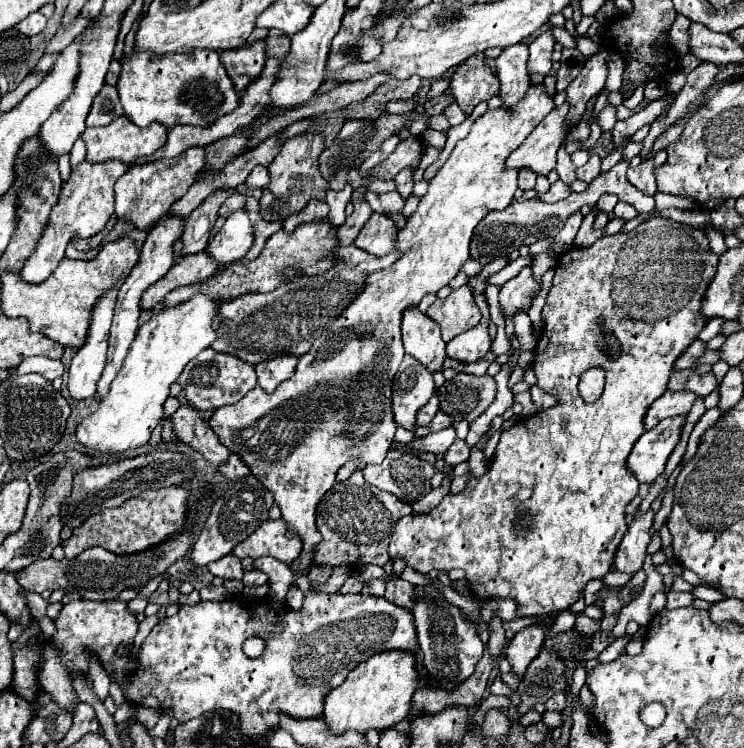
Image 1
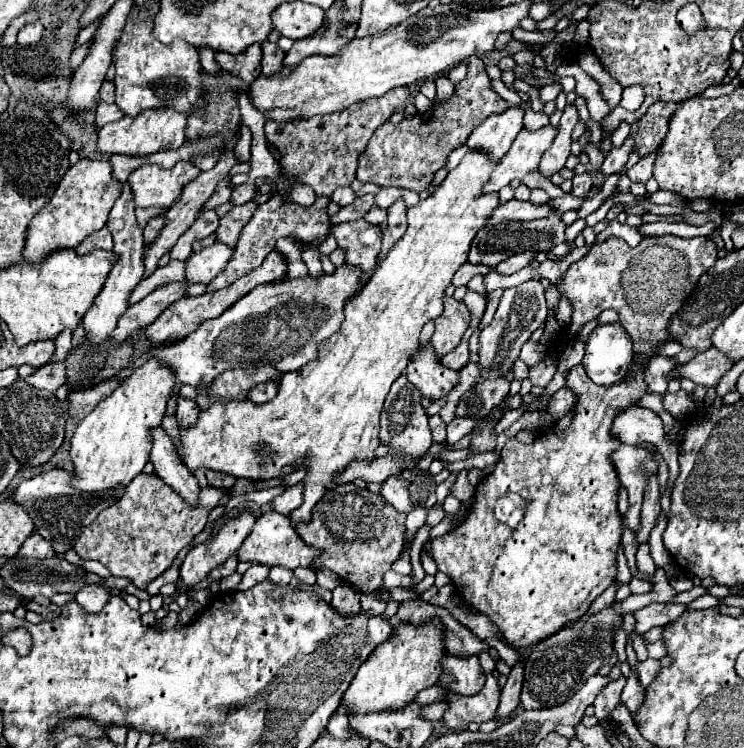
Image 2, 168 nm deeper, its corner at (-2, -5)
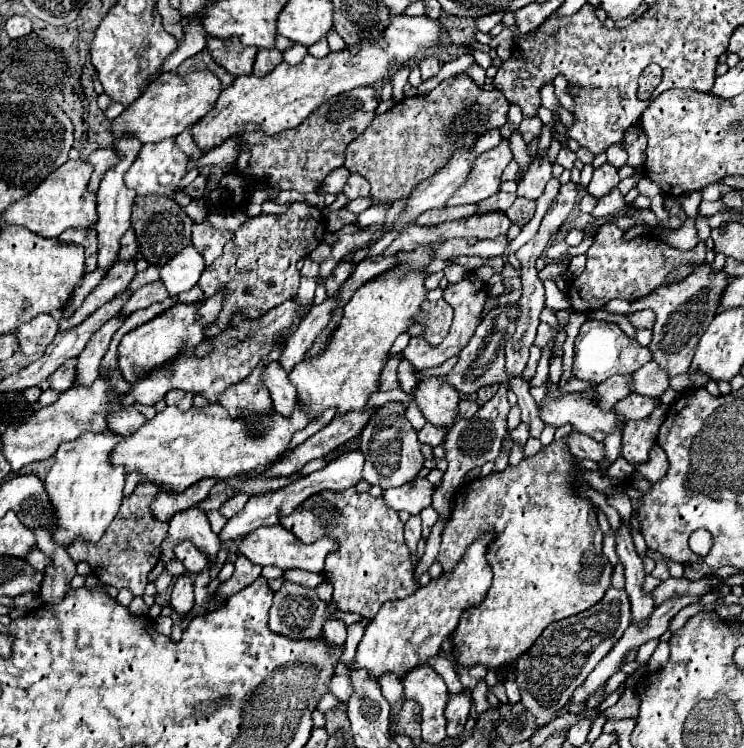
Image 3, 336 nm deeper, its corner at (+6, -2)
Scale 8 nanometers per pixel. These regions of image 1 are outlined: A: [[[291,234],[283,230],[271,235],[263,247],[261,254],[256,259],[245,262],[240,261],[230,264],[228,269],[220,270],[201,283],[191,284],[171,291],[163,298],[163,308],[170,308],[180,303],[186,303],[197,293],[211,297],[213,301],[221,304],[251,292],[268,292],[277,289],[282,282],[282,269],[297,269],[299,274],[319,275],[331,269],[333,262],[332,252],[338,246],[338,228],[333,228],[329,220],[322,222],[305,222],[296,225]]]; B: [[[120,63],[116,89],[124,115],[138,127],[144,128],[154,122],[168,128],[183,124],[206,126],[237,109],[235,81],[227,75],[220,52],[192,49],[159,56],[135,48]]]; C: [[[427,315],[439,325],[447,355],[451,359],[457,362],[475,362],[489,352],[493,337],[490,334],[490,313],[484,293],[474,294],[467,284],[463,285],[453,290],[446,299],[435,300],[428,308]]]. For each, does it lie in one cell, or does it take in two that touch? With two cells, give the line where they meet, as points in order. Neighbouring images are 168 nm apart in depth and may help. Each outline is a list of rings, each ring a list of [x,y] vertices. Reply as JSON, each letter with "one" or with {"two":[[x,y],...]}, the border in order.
{"A":"one","B":"one","C":{"two":[[473,293],[472,297],[479,309],[480,319],[471,328],[457,334],[446,343]]}}

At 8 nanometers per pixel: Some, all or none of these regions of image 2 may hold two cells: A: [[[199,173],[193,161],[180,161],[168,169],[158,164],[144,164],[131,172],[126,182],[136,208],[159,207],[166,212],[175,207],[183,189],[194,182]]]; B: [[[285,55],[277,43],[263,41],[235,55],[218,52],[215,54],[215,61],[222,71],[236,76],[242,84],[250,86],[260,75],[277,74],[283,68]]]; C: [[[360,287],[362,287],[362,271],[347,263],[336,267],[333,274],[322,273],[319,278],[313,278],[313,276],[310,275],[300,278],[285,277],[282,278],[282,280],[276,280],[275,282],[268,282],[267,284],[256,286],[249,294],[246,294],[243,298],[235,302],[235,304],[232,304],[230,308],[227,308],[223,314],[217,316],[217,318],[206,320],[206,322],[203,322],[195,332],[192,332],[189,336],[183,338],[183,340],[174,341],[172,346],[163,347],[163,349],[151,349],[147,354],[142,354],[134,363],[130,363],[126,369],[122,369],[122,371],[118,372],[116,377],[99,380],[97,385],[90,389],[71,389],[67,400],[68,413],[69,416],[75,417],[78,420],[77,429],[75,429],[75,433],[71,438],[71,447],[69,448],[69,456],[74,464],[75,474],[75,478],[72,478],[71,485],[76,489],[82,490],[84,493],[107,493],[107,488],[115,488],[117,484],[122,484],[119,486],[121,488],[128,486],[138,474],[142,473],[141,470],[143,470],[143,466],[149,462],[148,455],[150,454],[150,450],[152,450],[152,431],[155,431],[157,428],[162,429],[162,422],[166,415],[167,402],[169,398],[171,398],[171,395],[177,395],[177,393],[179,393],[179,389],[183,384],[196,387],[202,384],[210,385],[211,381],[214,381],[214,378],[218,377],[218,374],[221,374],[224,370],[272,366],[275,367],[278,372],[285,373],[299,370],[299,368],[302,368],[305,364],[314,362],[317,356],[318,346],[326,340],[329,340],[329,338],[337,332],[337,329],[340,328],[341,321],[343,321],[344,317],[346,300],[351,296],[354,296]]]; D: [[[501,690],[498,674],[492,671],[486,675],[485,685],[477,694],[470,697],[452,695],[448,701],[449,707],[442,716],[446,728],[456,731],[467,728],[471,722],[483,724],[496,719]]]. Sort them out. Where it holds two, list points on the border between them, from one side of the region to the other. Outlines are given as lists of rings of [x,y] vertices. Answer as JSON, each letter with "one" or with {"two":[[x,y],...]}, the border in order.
{"A":"one","B":{"two":[[261,43],[261,59],[262,74]]},"C":{"two":[[172,394],[175,375],[165,364],[152,356],[125,377],[109,395],[78,421]]},"D":"one"}

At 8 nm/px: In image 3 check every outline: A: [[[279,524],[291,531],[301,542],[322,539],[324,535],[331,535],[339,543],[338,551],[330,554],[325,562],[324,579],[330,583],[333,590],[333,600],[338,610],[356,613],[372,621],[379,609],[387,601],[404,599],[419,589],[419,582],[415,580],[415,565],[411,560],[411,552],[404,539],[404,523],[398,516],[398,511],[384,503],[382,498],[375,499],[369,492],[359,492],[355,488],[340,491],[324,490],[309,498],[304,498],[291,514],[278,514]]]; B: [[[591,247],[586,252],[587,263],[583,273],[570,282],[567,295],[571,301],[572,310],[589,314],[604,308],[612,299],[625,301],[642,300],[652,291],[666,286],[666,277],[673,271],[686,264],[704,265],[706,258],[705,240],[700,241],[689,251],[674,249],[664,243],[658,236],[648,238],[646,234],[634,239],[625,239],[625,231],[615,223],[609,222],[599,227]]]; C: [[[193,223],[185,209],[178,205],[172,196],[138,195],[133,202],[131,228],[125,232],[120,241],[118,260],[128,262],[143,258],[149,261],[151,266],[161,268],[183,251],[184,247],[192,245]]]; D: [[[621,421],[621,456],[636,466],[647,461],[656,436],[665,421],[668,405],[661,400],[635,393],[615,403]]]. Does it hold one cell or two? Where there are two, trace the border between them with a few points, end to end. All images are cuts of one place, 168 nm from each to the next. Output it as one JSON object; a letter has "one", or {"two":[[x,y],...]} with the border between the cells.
{"A":"one","B":"one","C":{"two":[[131,227],[137,246],[138,257]]},"D":{"two":[[658,400],[654,409],[647,416],[640,419],[627,420],[622,425]]}}

